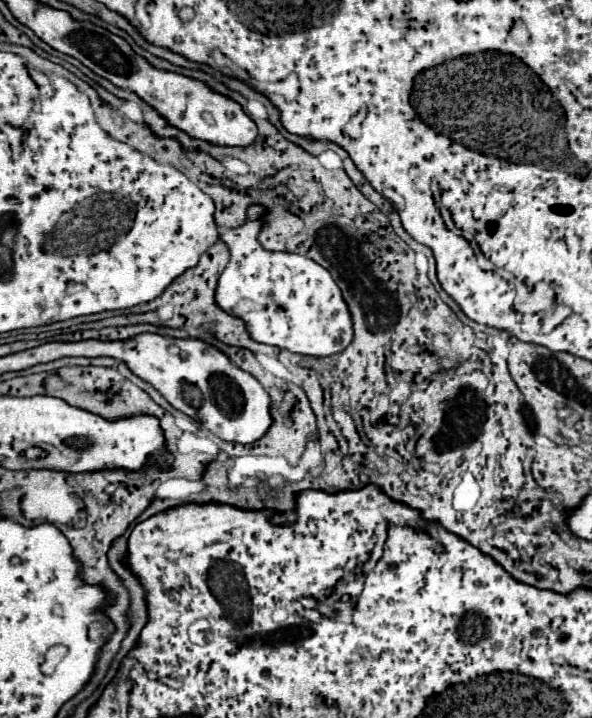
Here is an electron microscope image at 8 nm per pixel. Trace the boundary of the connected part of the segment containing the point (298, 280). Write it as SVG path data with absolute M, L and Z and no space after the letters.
M252 205L252 209L248 209L248 221L244 225L236 229L220 231L220 239L230 249L230 263L218 279L216 293L214 293L216 305L228 315L242 319L248 335L258 343L266 343L272 347L288 349L292 353L310 355L310 357L328 357L344 351L354 339L354 329L352 329L352 317L340 287L334 283L330 271L318 265L310 257L262 249L262 245L258 243L262 211L264 209L260 205Z

